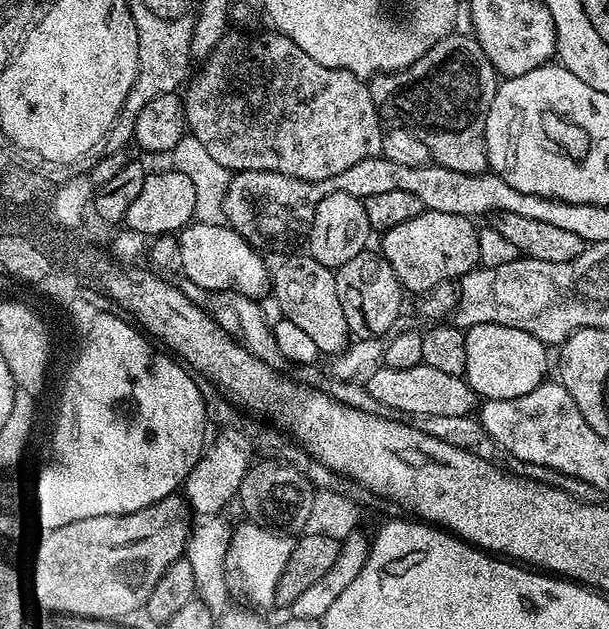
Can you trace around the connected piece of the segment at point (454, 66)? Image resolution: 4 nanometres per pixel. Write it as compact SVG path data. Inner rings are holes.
M451 33L431 47L424 56L424 63L434 67L431 75L419 83L406 87L394 103L402 114L401 122L424 145L428 145L433 162L456 173L481 175L487 170L486 118L498 92L500 76L495 71L482 46L473 37Z

